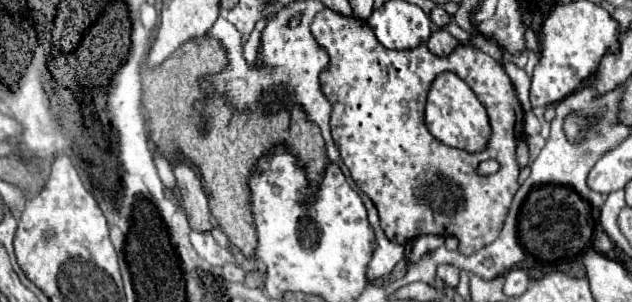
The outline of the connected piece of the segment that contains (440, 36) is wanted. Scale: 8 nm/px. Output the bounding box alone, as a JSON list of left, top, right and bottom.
[426,30,458,56]

